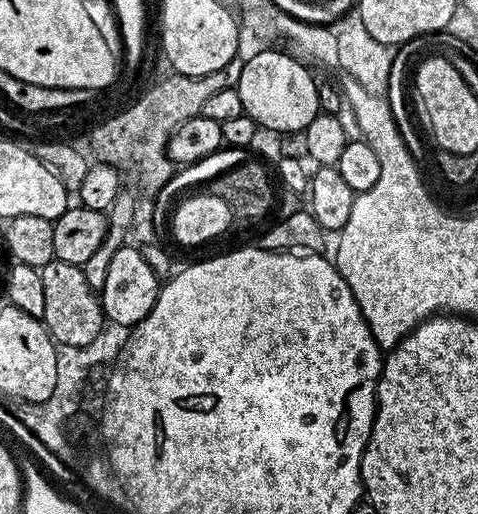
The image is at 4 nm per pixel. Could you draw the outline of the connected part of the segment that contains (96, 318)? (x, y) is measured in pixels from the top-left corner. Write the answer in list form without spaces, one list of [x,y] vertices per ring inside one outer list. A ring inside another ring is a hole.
[[[53,259],[44,268],[38,269],[42,289],[45,292],[45,310],[42,322],[56,344],[65,343],[85,347],[103,328],[105,317],[100,297],[85,280],[82,267],[78,264]]]

